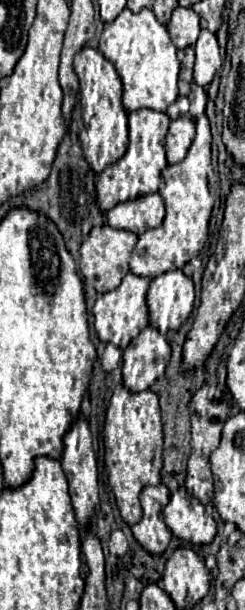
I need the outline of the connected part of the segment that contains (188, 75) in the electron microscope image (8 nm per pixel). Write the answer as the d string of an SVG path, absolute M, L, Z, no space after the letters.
M184 48L178 50L178 60L180 60L180 94L188 94L190 92L190 84L194 82L192 78L192 68L194 68L194 50L192 48Z

